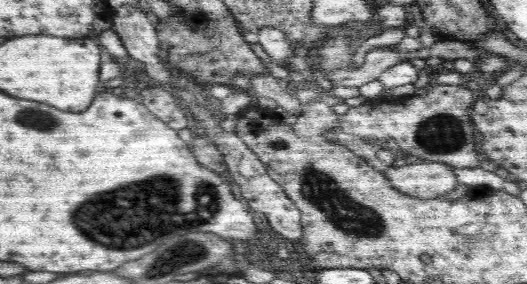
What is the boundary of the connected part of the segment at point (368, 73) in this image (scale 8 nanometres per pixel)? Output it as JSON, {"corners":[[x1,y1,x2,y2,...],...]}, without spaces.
{"corners":[[405,36,395,46,389,48,372,48,365,54,365,61,358,69,336,69,328,75,334,87,360,88,366,83,375,81,388,67,406,62,408,51,422,48,419,38]]}

